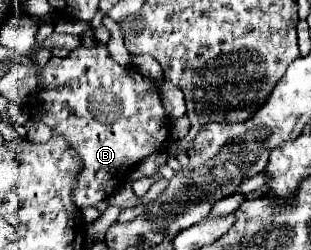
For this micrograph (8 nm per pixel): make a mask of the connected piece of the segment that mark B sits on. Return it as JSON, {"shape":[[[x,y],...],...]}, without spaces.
{"shape":[[[97,43],[93,49],[77,47],[67,57],[51,57],[39,77],[41,85],[41,105],[39,113],[33,115],[27,123],[27,139],[29,141],[49,141],[55,135],[63,135],[69,139],[71,147],[79,153],[83,159],[83,173],[79,175],[77,189],[73,195],[73,201],[79,209],[83,207],[95,207],[99,201],[105,201],[113,189],[123,183],[129,175],[129,171],[151,153],[157,153],[165,147],[169,137],[169,119],[163,111],[159,87],[145,79],[139,71],[131,67],[121,67],[111,59],[107,53],[107,45]]]}

